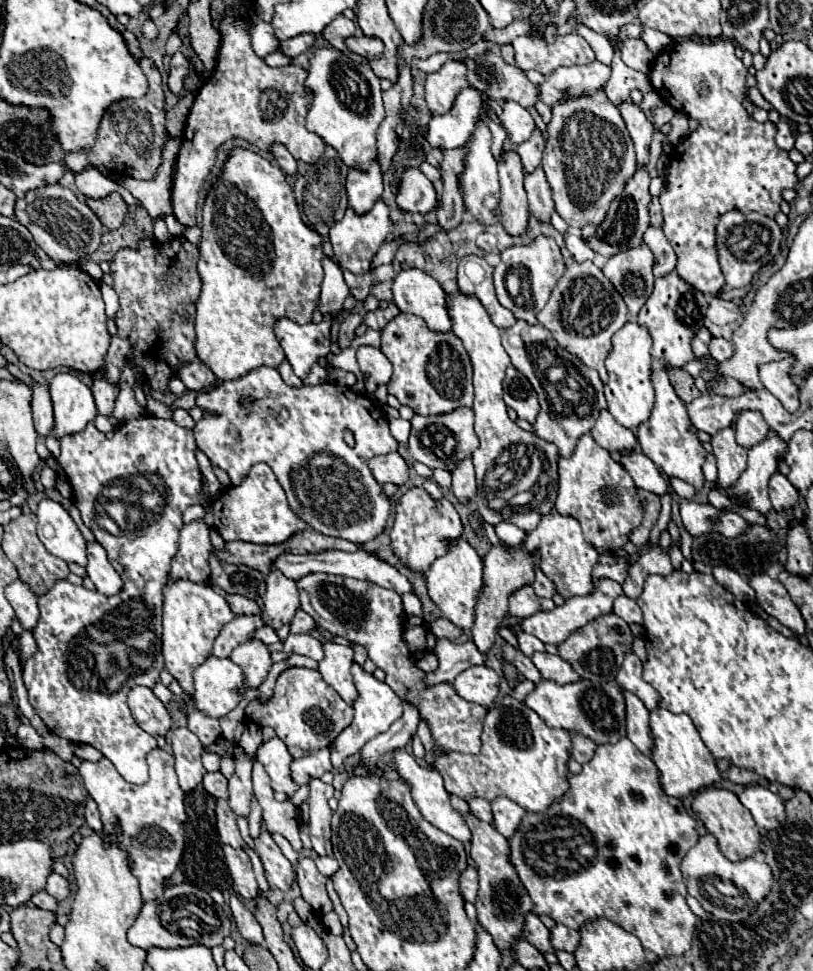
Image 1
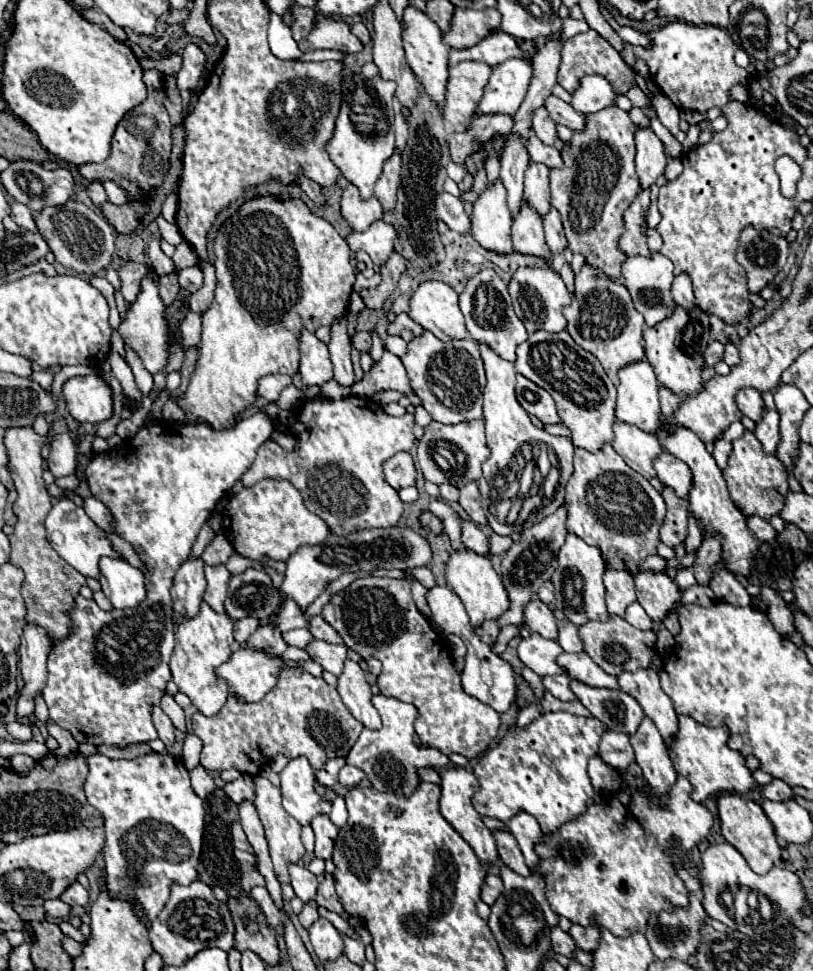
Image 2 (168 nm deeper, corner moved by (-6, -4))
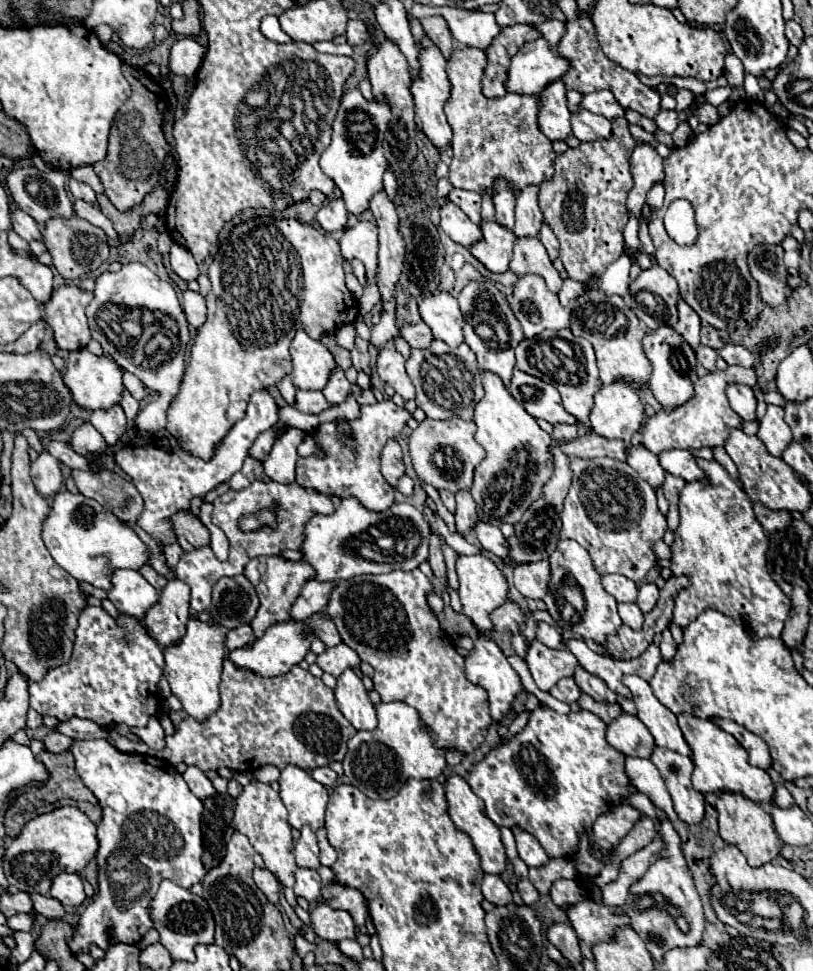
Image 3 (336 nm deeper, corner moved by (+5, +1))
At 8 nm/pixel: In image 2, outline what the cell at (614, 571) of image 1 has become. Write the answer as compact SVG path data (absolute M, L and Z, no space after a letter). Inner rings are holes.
M652 555L652 557L648 557L648 559L644 559L642 561L642 565L640 565L640 569L642 571L664 571L666 569L666 559L662 559L660 555Z

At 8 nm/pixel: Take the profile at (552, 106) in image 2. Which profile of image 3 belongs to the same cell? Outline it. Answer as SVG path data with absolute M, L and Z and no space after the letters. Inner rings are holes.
M581 108L579 114L571 116L571 126L573 126L573 136L579 138L581 142L605 140L613 134L613 126L607 118L597 116L593 112L585 112L585 108Z

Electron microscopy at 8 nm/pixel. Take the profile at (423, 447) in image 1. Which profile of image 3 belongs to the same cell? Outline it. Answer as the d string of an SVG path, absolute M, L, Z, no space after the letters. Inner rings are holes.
M461 418L423 420L409 438L409 452L411 452L413 468L417 476L425 484L435 486L437 490L449 490L453 494L461 490L471 490L473 470L485 458L483 446L475 440L475 430L477 426L473 422L467 422Z

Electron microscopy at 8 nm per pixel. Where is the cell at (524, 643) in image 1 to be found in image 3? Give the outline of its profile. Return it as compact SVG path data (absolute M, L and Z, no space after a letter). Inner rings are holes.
M533 640L533 644L529 646L525 662L533 674L537 688L543 692L549 692L557 684L557 680L573 676L573 670L577 666L577 658L567 648L553 650L539 640Z

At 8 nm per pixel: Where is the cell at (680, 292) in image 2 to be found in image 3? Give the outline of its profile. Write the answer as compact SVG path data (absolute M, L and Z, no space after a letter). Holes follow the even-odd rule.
M679 300L679 322L675 326L675 332L685 336L685 342L697 350L699 346L699 316L697 312L683 300Z

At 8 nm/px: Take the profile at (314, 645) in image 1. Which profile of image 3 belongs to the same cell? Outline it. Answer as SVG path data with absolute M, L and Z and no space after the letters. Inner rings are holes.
M337 644L317 656L317 664L323 668L323 672L329 672L337 678L345 668L359 668L361 660L357 652L351 650L347 644Z

